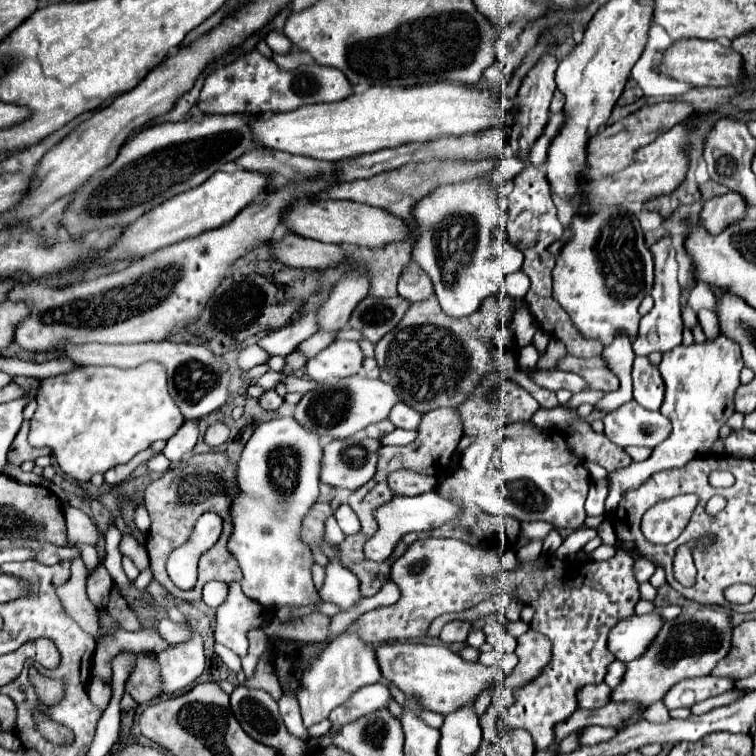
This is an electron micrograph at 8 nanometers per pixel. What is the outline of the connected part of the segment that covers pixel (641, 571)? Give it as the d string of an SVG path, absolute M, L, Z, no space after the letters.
M640 559L640 561L634 563L634 577L636 577L640 583L648 581L648 579L652 577L652 573L654 573L654 565L652 565L652 561L648 561L648 559Z

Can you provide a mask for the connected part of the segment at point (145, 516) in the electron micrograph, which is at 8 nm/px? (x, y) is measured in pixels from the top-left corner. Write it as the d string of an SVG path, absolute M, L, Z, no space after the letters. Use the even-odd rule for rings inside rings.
M144 501L139 503L139 505L136 508L135 524L138 527L138 529L143 532L147 532L150 528L151 521L148 511L145 507Z

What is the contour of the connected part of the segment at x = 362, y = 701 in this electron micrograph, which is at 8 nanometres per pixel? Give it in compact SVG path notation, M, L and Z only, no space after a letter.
M372 683L372 685L360 687L346 703L342 703L330 713L328 717L332 721L330 733L338 731L344 723L358 719L360 715L368 715L380 707L388 707L388 699L390 699L390 691L384 683Z

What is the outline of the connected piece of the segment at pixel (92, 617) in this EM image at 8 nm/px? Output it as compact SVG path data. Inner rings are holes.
M82 559L72 561L72 577L64 587L60 587L58 595L60 595L60 601L66 609L66 613L72 619L80 621L80 625L86 633L90 633L94 639L98 639L96 607L86 597L86 577L88 577L88 573L86 573Z

